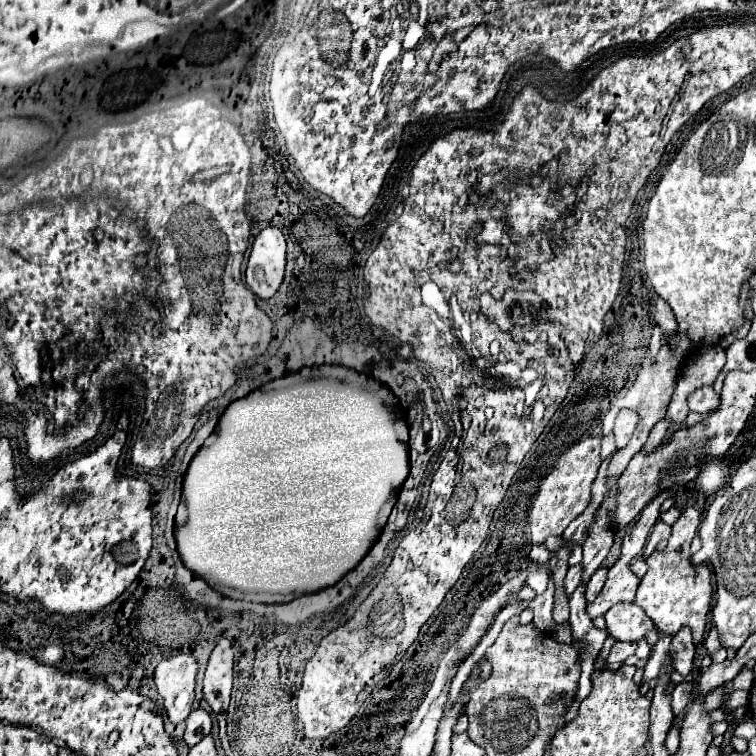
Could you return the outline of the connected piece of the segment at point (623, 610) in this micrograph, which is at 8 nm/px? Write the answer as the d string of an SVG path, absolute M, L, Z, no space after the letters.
M618 603L604 615L608 637L614 641L638 641L646 631L654 629L650 617L634 603Z

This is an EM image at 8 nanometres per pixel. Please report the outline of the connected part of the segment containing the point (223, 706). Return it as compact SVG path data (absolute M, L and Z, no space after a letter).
M224 637L214 647L204 675L204 699L210 703L218 719L220 737L226 735L226 711L232 691L232 663L234 663L232 643L230 639Z

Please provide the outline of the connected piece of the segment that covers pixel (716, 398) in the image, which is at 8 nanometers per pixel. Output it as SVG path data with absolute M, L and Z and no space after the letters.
M702 387L702 391L690 395L688 399L690 411L696 411L696 413L710 413L718 409L718 405L720 405L720 395L716 395L712 387Z

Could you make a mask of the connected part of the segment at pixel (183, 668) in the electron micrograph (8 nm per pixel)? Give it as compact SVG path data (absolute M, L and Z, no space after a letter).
M174 655L158 663L154 683L172 723L182 723L192 711L198 663L192 655Z

